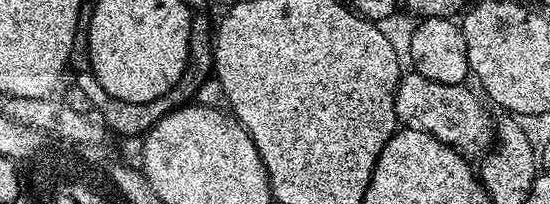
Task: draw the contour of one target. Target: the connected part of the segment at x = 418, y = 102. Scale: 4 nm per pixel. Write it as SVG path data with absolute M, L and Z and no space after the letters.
M414 73L404 74L399 80L399 88L395 90L395 117L403 127L412 127L421 133L429 133L437 137L445 145L455 148L468 157L483 157L491 150L496 138L496 124L489 112L483 108L484 100L474 95L467 85L441 85L437 81L429 81Z

